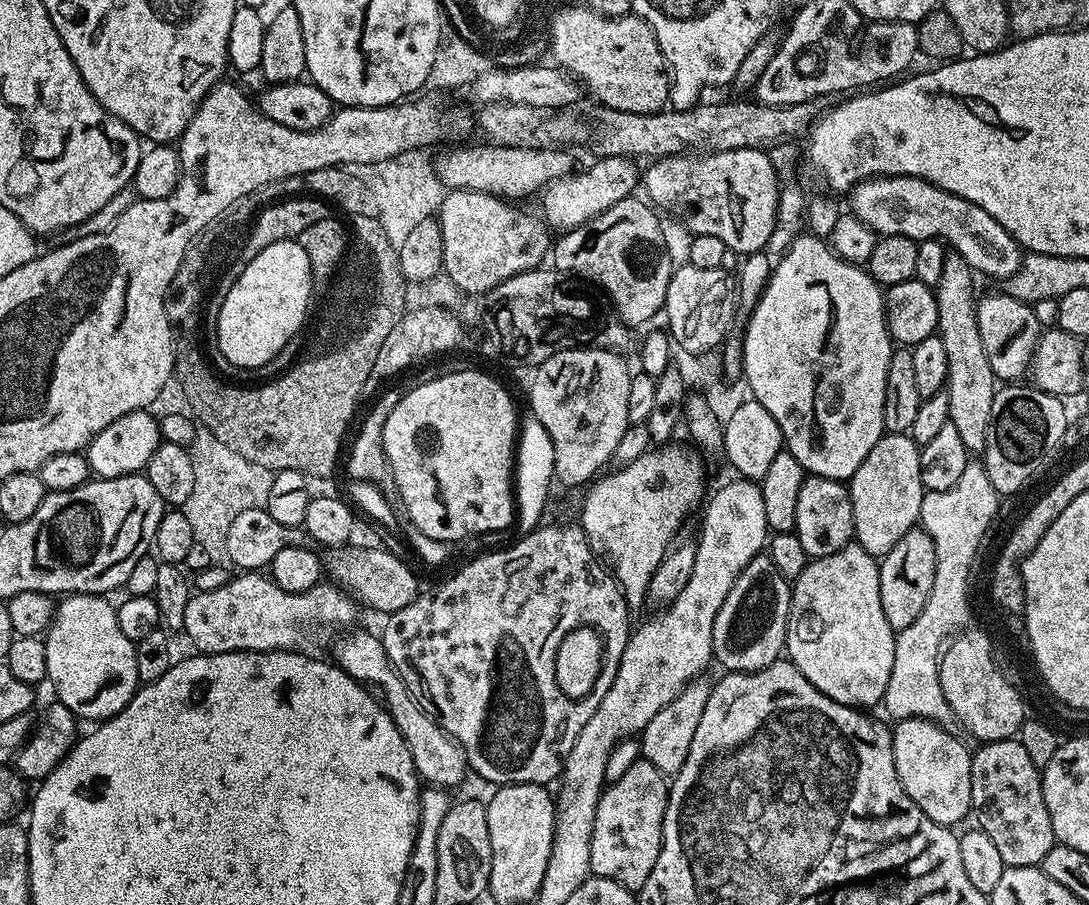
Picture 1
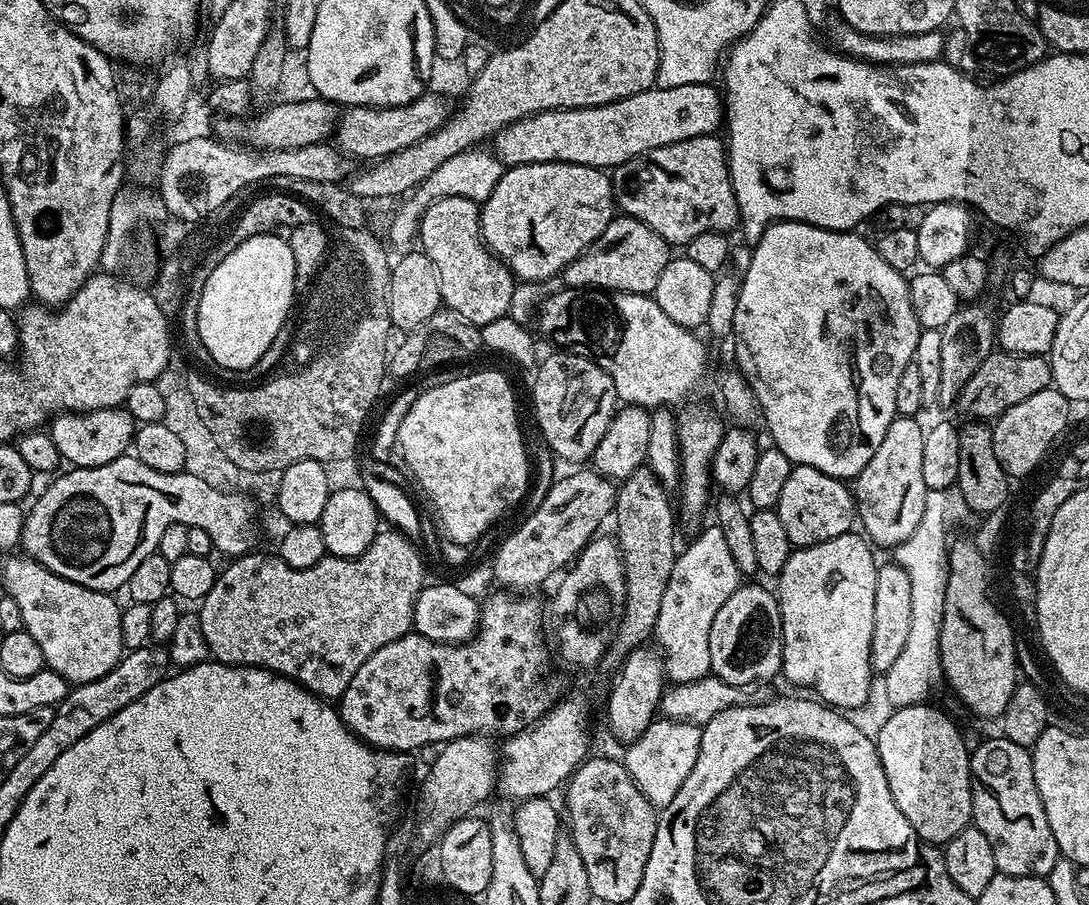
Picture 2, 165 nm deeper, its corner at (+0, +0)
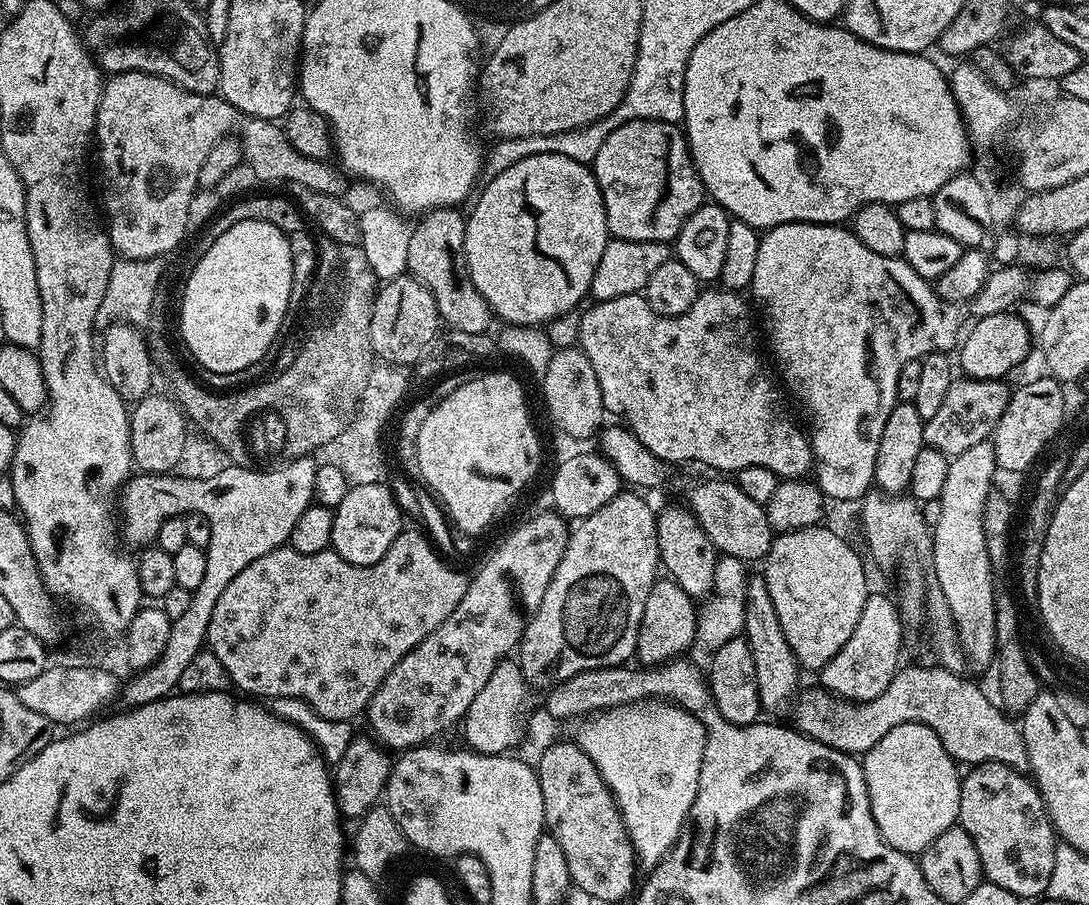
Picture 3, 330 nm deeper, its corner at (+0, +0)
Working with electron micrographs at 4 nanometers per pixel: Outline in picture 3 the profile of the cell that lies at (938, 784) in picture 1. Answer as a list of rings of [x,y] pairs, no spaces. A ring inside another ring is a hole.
[[[903,724],[894,726],[882,742],[878,742],[869,752],[863,753],[862,767],[866,778],[866,790],[870,794],[870,810],[878,826],[880,836],[894,850],[919,854],[924,852],[938,834],[946,834],[960,819],[961,769],[957,761],[942,746],[938,734],[925,724]]]

